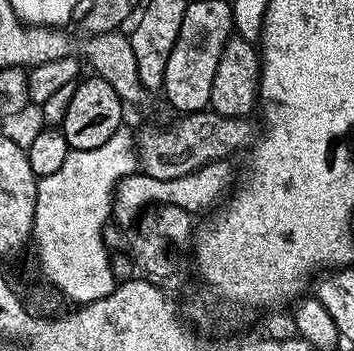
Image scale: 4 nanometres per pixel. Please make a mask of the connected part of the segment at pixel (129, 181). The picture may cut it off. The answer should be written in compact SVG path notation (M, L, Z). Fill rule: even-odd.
M219 159L208 162L198 171L186 174L183 178L157 180L142 172L132 172L120 179L112 193L112 219L121 227L130 229L139 218L141 211L154 203L173 205L185 209L190 214L199 208L207 207L225 188L230 176L230 161Z

